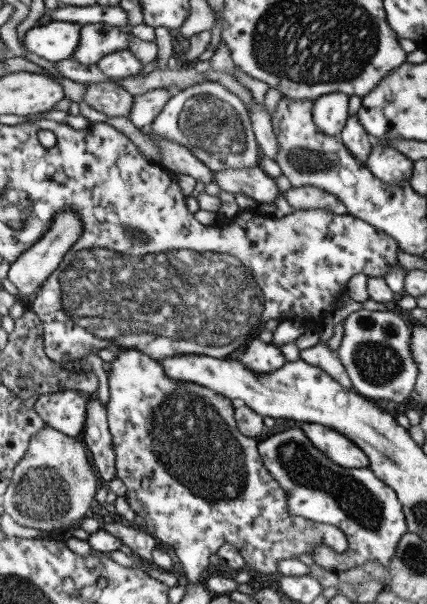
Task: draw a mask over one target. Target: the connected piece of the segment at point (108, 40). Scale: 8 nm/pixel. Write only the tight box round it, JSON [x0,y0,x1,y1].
[71,22,131,65]

